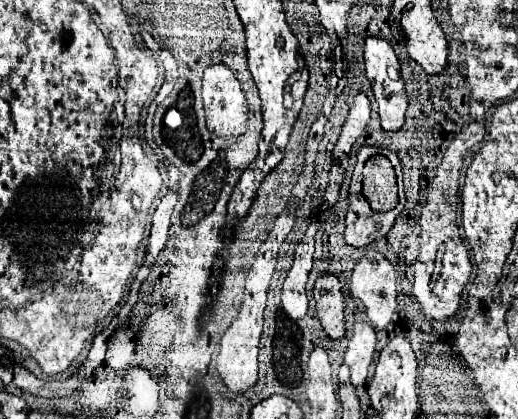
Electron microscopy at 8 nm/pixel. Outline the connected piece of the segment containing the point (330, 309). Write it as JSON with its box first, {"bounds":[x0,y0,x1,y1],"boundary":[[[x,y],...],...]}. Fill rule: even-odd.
{"bounds":[313,274,345,340],"boundary":[[[333,274],[321,276],[315,282],[313,298],[317,302],[317,316],[321,320],[323,330],[327,332],[327,336],[333,340],[343,338],[345,336],[345,320],[343,320],[345,298],[343,298],[337,276],[333,276]]]}

